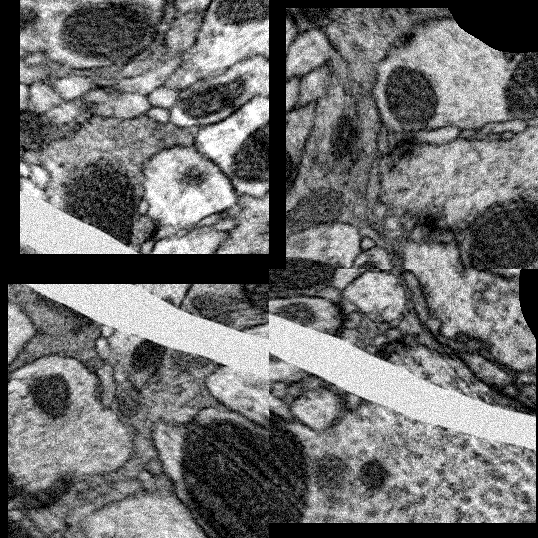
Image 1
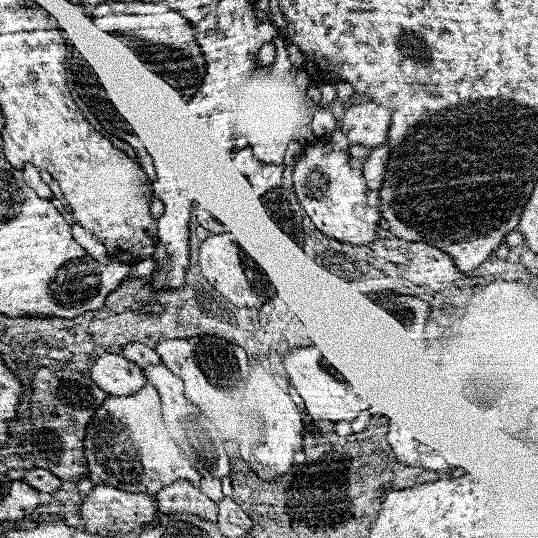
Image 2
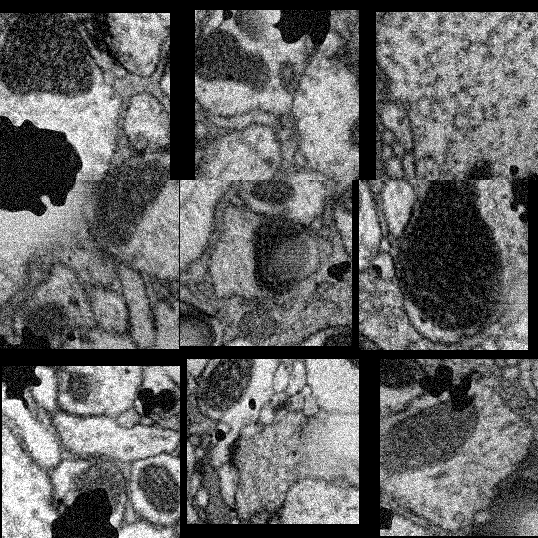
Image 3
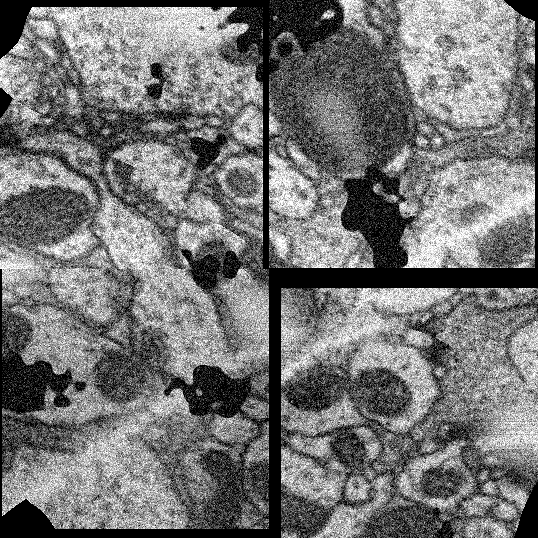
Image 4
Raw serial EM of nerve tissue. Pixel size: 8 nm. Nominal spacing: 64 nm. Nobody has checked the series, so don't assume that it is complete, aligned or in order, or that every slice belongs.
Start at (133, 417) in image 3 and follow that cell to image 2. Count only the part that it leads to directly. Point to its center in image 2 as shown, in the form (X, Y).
(182, 496)

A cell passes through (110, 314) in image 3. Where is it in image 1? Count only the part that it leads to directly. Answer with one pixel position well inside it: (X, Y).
(312, 47)

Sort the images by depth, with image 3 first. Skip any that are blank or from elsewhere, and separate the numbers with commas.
3, 4, 2, 1

